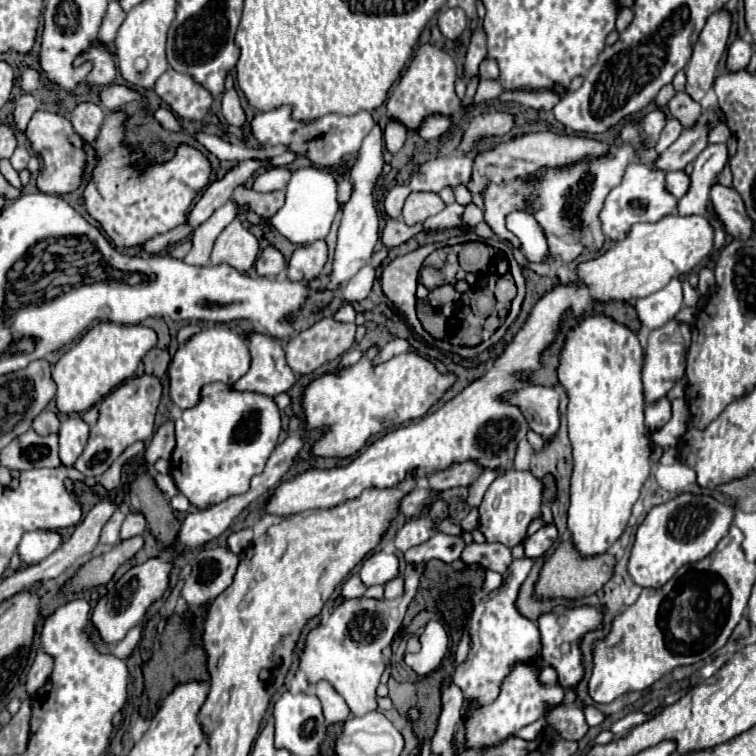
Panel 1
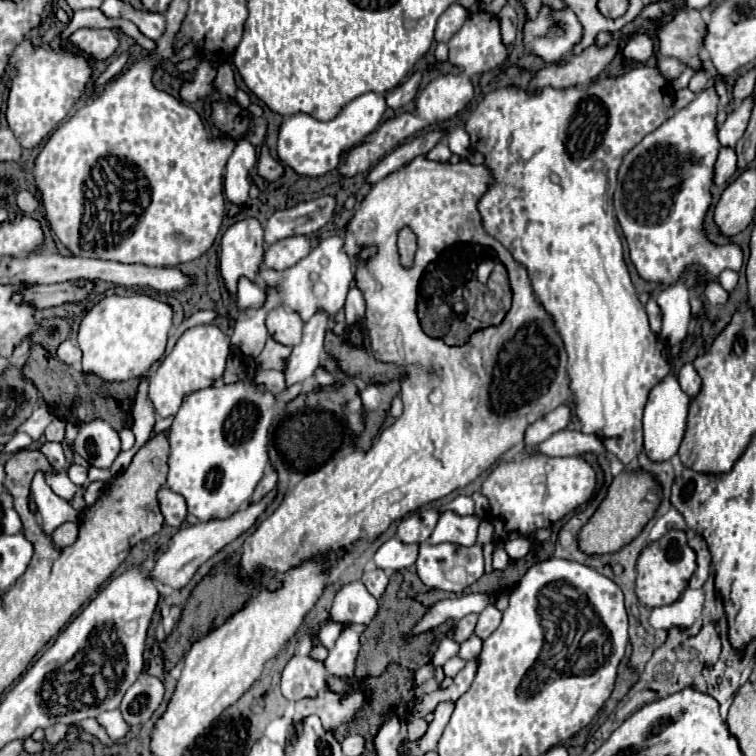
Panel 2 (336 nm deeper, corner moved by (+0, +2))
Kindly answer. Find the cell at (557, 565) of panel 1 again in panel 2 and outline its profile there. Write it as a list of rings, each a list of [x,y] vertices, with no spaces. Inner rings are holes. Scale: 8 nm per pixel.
[[[637,470],[633,474],[621,472],[619,476],[615,476],[611,486],[607,488],[607,496],[603,498],[603,502],[599,504],[595,514],[589,518],[589,522],[581,528],[579,548],[585,554],[595,556],[595,554],[611,554],[611,552],[617,552],[623,546],[627,546],[645,528],[645,524],[653,518],[653,514],[657,510],[657,502],[645,500],[647,492],[655,486],[657,486],[655,478],[643,470]]]

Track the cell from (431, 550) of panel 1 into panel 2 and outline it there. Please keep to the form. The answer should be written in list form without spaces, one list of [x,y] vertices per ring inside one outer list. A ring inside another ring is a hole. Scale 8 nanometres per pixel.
[[[443,512],[431,538],[429,544],[459,544],[459,546],[473,546],[477,542],[477,530],[479,530],[481,518],[477,514],[473,516],[459,516],[455,512]]]

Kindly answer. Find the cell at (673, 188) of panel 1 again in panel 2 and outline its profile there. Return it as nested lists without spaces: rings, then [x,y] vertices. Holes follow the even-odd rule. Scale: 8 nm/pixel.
[[[721,148],[717,162],[715,162],[715,174],[713,174],[713,184],[723,186],[737,170],[737,156],[733,148]]]

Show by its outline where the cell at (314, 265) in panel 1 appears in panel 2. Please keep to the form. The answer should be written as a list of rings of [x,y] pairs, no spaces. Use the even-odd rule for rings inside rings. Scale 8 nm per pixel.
[[[291,236],[275,242],[265,250],[265,266],[273,270],[285,270],[297,264],[311,252],[307,236]]]

